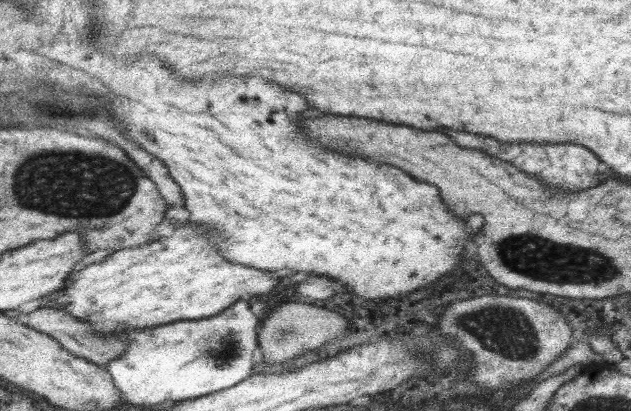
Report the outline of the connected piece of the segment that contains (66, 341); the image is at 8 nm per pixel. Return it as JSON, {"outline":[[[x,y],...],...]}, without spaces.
{"outline":[[[51,306],[41,307],[28,313],[28,326],[36,331],[53,337],[70,353],[94,362],[99,366],[106,366],[107,363],[110,363],[113,359],[122,357],[125,355],[129,346],[127,344],[129,341],[126,340],[126,338],[118,339],[116,337],[108,337],[107,335],[104,337],[97,335],[97,333],[93,332],[93,328],[90,328],[90,325],[85,321],[76,319],[73,315],[70,315],[63,309],[57,309]]]}

